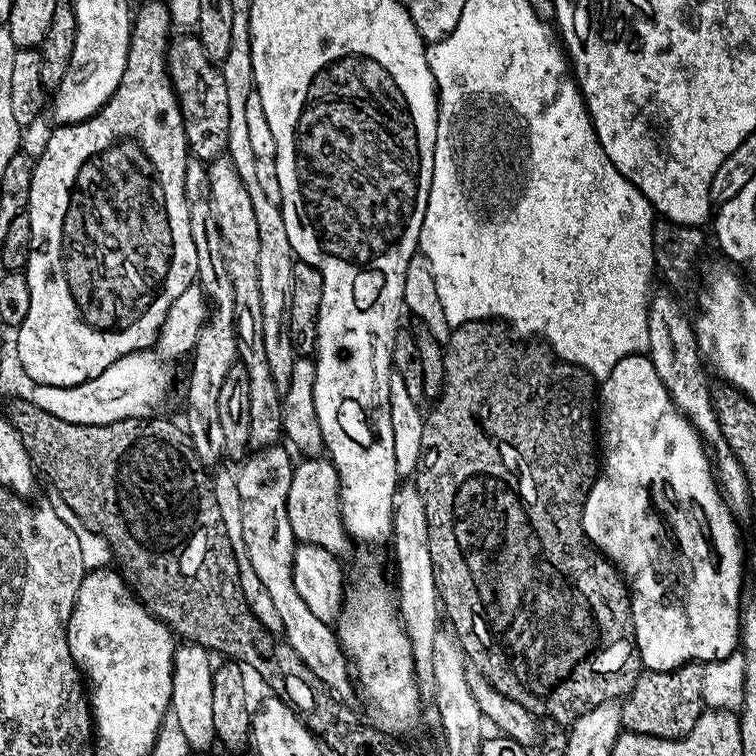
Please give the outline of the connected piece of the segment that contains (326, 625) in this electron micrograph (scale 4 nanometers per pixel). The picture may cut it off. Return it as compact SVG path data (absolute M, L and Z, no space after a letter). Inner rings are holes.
M273 446L252 454L256 456L249 455L239 465L240 472L235 473L238 494L242 498L242 538L246 542L246 554L250 554L250 562L253 563L262 586L266 586L266 591L269 592L274 607L278 610L278 618L282 618L283 639L288 641L294 654L298 654L298 658L302 658L302 662L306 662L306 666L310 666L310 670L318 674L329 692L345 694L351 688L353 690L354 676L342 641L332 633L331 623L318 618L294 588L292 567L298 541L287 514L287 495L290 494L294 459L292 460L293 453L287 447L280 447Z

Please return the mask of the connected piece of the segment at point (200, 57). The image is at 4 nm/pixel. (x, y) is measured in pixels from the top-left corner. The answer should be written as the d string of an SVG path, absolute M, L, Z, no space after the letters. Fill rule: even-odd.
M196 34L180 36L168 45L168 77L180 102L184 115L184 133L188 139L188 151L197 160L211 162L225 155L228 150L230 126L230 98L226 98L224 73L203 49Z

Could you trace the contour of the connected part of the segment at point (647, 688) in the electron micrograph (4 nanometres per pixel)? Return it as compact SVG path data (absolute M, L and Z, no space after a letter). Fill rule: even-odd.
M693 662L669 672L641 671L631 692L620 704L620 726L625 732L637 732L663 740L681 740L698 722L706 707L703 700L703 667Z

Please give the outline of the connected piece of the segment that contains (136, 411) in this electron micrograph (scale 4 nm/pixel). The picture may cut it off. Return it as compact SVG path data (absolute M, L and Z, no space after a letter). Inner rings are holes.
M151 351L131 352L129 356L118 358L98 378L82 382L78 386L35 385L30 398L42 410L54 414L71 424L109 424L115 420L130 420L145 415L147 408L156 408L160 399L168 392L172 384L172 372L163 359L157 358Z

